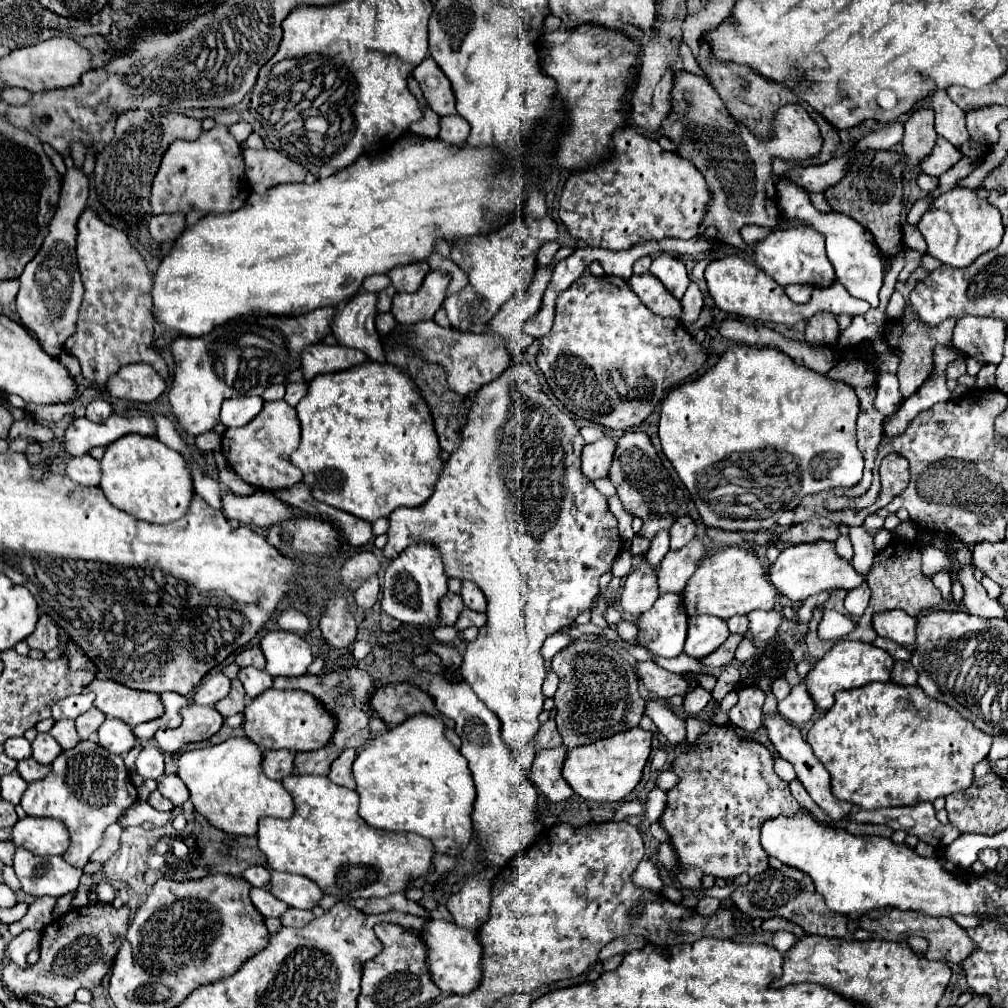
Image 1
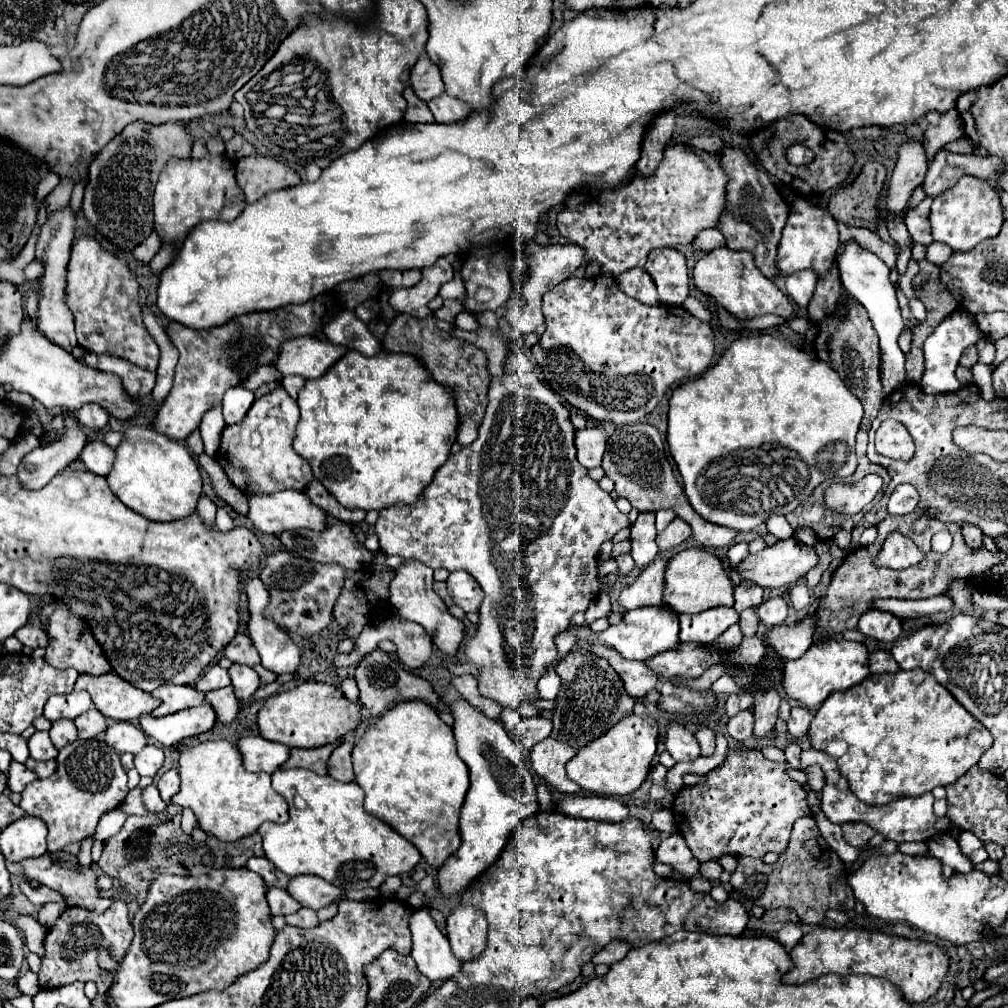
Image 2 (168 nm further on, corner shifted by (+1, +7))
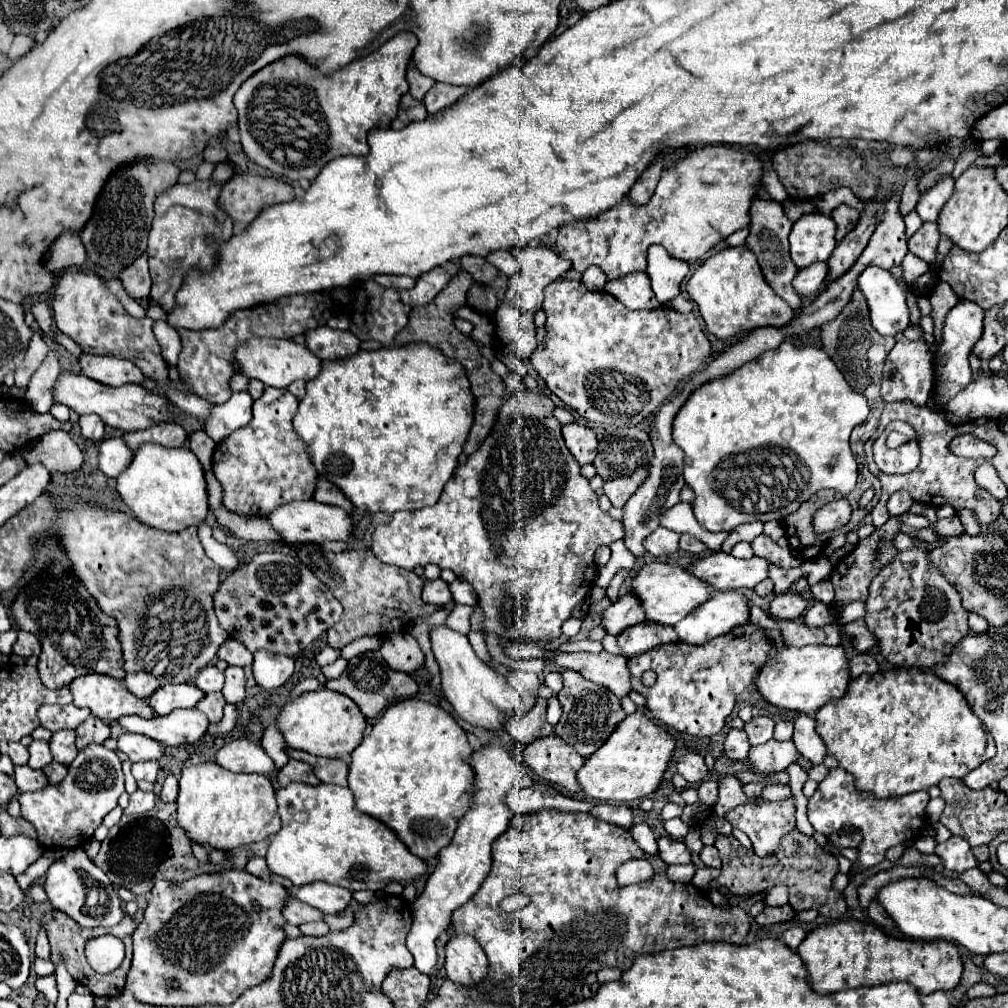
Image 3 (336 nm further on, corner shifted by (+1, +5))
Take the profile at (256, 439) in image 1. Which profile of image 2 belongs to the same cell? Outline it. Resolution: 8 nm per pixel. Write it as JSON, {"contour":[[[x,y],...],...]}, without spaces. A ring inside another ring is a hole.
{"contour":[[[283,386],[267,396],[253,402],[247,416],[233,426],[223,430],[221,446],[215,460],[227,472],[229,480],[247,496],[251,494],[271,494],[277,490],[303,490],[305,484],[313,480],[307,460],[303,460],[291,446],[295,438],[295,426],[299,422],[299,406]]]}

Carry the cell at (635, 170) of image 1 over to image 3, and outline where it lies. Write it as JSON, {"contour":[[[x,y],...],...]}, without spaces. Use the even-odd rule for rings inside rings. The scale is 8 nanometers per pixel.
{"contour":[[[705,146],[688,151],[674,166],[663,170],[661,180],[653,198],[645,206],[635,206],[623,198],[617,206],[599,218],[569,222],[557,232],[557,254],[573,262],[573,270],[585,272],[589,266],[603,268],[609,280],[621,278],[625,274],[647,270],[647,248],[651,244],[661,244],[677,260],[701,260],[705,254],[723,242],[733,232],[749,226],[749,208],[753,198],[757,198],[757,188],[763,176],[763,162],[751,150],[739,150],[729,146]]]}

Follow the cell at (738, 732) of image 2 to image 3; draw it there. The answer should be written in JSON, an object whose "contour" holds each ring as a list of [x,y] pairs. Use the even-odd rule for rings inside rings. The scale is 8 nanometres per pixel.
{"contour":[[[731,728],[731,732],[727,734],[725,738],[725,744],[723,744],[723,752],[729,760],[745,760],[747,758],[747,752],[749,752],[749,742],[747,742],[747,734],[741,732],[741,730],[735,730]]]}

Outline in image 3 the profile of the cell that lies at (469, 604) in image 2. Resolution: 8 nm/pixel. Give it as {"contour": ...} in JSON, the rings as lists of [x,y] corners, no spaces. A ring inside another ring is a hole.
{"contour":[[[453,580],[449,584],[449,590],[453,594],[453,600],[455,604],[469,604],[469,606],[475,606],[477,604],[477,594],[473,590],[473,586],[467,582],[467,580]]]}

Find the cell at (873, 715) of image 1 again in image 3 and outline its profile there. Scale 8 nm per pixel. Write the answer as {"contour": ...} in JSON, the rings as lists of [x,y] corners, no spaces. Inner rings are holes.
{"contour":[[[895,668],[851,680],[841,700],[831,700],[817,712],[817,732],[825,740],[829,756],[835,756],[839,766],[855,776],[857,788],[869,790],[879,798],[929,790],[943,778],[963,778],[995,754],[991,734],[987,734],[983,722],[973,714],[963,692],[933,672],[921,670]]]}

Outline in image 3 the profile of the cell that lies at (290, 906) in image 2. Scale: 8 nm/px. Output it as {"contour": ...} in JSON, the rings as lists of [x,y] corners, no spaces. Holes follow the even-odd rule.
{"contour":[[[289,898],[289,902],[285,904],[285,910],[283,910],[283,916],[287,918],[289,924],[295,924],[295,926],[301,926],[305,922],[313,922],[313,920],[323,920],[323,912],[297,900],[297,898]]]}

